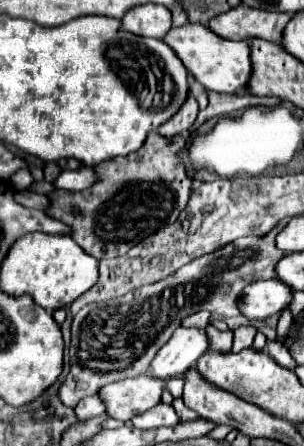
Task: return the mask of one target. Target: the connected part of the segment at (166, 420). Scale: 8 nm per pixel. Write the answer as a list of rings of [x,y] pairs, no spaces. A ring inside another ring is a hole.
[[[158,403],[152,409],[132,419],[132,425],[138,429],[152,429],[152,427],[164,427],[164,425],[176,425],[176,423],[178,423],[178,415],[174,407],[166,403]]]

